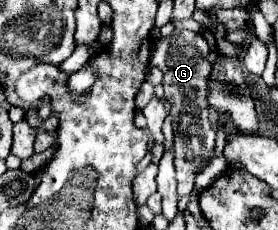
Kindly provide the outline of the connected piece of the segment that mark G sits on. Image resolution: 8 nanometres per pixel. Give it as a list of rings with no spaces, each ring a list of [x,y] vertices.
[[[175,30],[169,38],[157,38],[149,64],[163,72],[165,98],[171,104],[173,132],[175,132],[175,172],[177,172],[177,194],[187,196],[193,190],[201,160],[207,158],[215,148],[215,132],[209,124],[209,78],[211,62],[207,60],[209,44],[203,36],[191,30]]]

